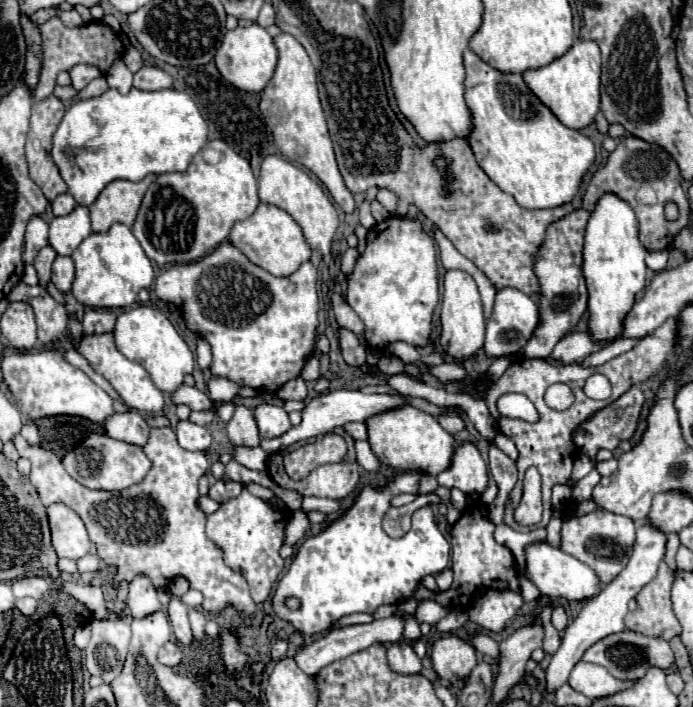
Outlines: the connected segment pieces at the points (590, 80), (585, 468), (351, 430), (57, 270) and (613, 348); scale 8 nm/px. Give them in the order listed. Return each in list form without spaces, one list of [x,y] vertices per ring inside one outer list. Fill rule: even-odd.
[[[578,40],[574,46],[554,62],[542,68],[526,70],[524,82],[536,96],[540,96],[540,102],[552,110],[552,114],[568,128],[586,128],[598,108],[600,108],[600,48],[592,40]]]
[[[578,456],[578,458],[576,458],[576,464],[574,464],[574,470],[572,470],[572,480],[574,480],[574,482],[578,482],[578,480],[580,480],[580,478],[584,478],[592,468],[594,468],[594,464],[592,464],[592,460],[590,460],[590,458]]]
[[[352,422],[344,426],[346,434],[350,434],[354,440],[368,440],[368,428],[364,422]]]
[[[58,256],[52,264],[52,284],[62,292],[70,292],[74,282],[74,264],[66,256]]]
[[[614,340],[608,348],[604,348],[604,350],[600,350],[600,352],[596,352],[596,354],[592,354],[590,358],[586,358],[582,366],[600,366],[600,364],[604,364],[604,362],[608,362],[608,360],[616,358],[618,354],[628,352],[636,342],[638,342],[638,340]]]

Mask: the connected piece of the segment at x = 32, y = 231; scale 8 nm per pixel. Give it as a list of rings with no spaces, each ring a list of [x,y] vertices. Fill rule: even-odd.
[[[32,218],[26,228],[26,240],[24,240],[24,252],[22,260],[24,264],[32,264],[36,254],[48,246],[48,224],[42,218]]]

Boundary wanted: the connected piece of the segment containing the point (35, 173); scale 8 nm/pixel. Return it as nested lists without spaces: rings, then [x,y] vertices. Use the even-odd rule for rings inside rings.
[[[48,96],[44,100],[34,100],[32,104],[32,118],[30,118],[30,132],[28,132],[28,140],[26,140],[26,158],[28,158],[28,170],[30,170],[30,178],[40,186],[40,190],[44,192],[44,196],[52,202],[58,194],[64,194],[68,190],[68,186],[64,184],[62,176],[58,174],[56,164],[50,158],[50,148],[52,148],[52,134],[58,128],[60,120],[64,116],[64,104],[56,98],[56,96]]]

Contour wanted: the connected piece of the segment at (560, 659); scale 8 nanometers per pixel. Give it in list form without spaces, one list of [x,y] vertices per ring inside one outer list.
[[[642,524],[640,528],[636,528],[636,542],[634,542],[634,550],[630,554],[630,560],[626,564],[626,568],[610,582],[606,584],[606,588],[590,598],[582,612],[576,616],[576,620],[566,628],[564,636],[562,636],[562,644],[558,648],[558,652],[552,656],[552,662],[550,666],[546,668],[546,688],[548,690],[556,690],[560,688],[562,684],[566,684],[572,668],[576,662],[582,660],[584,652],[598,640],[610,636],[610,634],[616,634],[616,632],[622,632],[626,630],[624,626],[624,616],[628,612],[628,602],[648,584],[656,578],[656,572],[658,572],[658,564],[660,560],[664,558],[664,552],[666,552],[666,536],[662,532],[658,532],[656,528],[652,526],[646,526]]]

